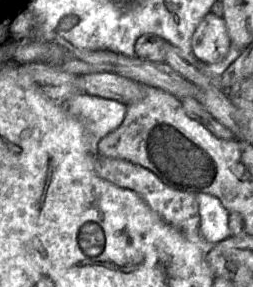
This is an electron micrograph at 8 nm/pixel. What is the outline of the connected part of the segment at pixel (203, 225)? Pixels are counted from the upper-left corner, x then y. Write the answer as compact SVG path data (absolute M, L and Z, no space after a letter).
M197 194L199 234L207 245L214 245L230 237L229 212L221 201L208 194Z

